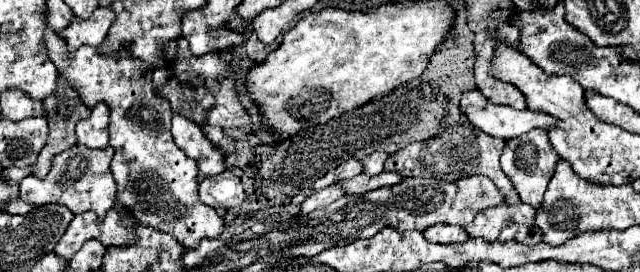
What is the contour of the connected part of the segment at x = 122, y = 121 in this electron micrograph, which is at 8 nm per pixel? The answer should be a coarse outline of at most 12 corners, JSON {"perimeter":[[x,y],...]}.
{"perimeter":[[127,50],[49,58],[111,108],[117,202],[185,248],[223,232],[173,142],[153,70]]}

